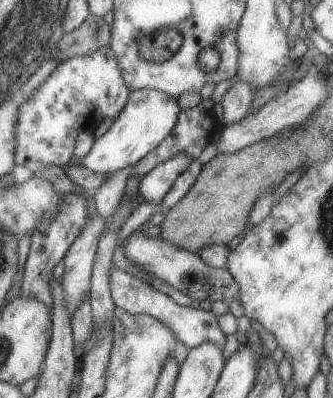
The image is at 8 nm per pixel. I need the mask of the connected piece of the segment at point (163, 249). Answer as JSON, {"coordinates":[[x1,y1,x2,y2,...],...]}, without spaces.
{"coordinates":[[137,228,118,246,122,249,124,258,130,263,162,282,167,282,192,300,209,300,211,303,224,300,229,303,238,298,238,287,226,269,208,266,196,254,176,248,168,240,162,240,160,235,149,237]]}

